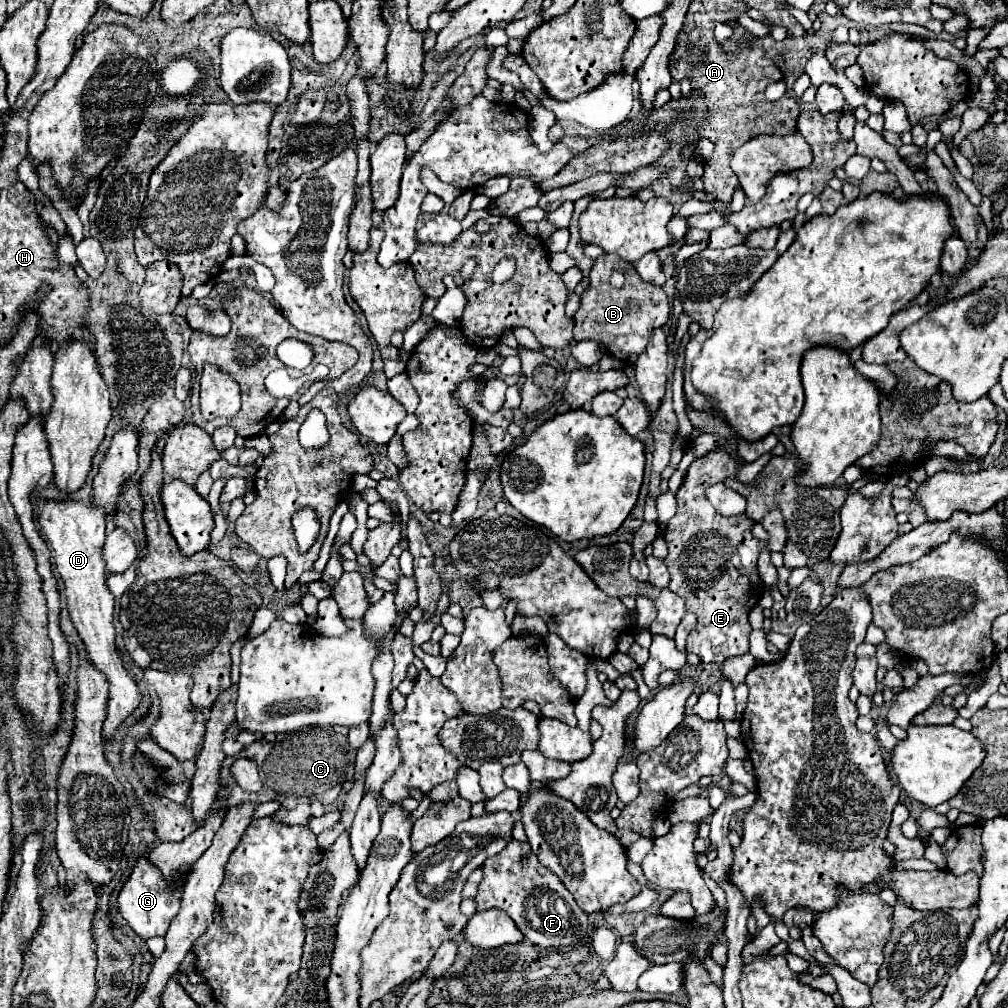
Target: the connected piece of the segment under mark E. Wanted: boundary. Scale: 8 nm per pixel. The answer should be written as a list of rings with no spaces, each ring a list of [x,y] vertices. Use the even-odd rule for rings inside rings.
[[[711,451],[693,461],[675,495],[677,513],[663,533],[669,549],[669,555],[665,557],[665,565],[671,573],[669,589],[679,597],[685,597],[687,611],[697,617],[697,625],[687,637],[687,653],[699,655],[703,663],[723,663],[727,657],[749,651],[751,625],[747,617],[763,593],[763,583],[757,573],[757,557],[761,551],[757,547],[761,547],[761,543],[751,533],[755,521],[745,515],[723,517],[705,497],[707,487],[725,481],[727,477],[737,479],[737,467],[739,463],[723,451]],[[737,547],[751,547],[753,563],[749,567],[743,567]]]

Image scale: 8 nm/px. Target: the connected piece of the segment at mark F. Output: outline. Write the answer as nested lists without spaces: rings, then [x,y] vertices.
[[[509,841],[507,847],[483,865],[483,881],[477,891],[477,911],[503,909],[519,931],[539,949],[567,949],[589,937],[589,915],[581,911],[563,881],[545,869],[529,843]]]

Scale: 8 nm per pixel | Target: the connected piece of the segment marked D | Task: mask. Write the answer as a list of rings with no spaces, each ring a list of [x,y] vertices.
[[[39,501],[39,525],[53,551],[57,573],[65,583],[67,609],[73,619],[73,625],[85,645],[89,661],[107,677],[109,683],[109,707],[107,721],[103,725],[103,739],[111,741],[119,725],[133,715],[141,703],[141,691],[131,675],[125,671],[115,645],[115,625],[113,609],[115,599],[105,583],[105,561],[101,557],[101,545],[105,545],[105,519],[99,507],[91,503],[77,501]]]

